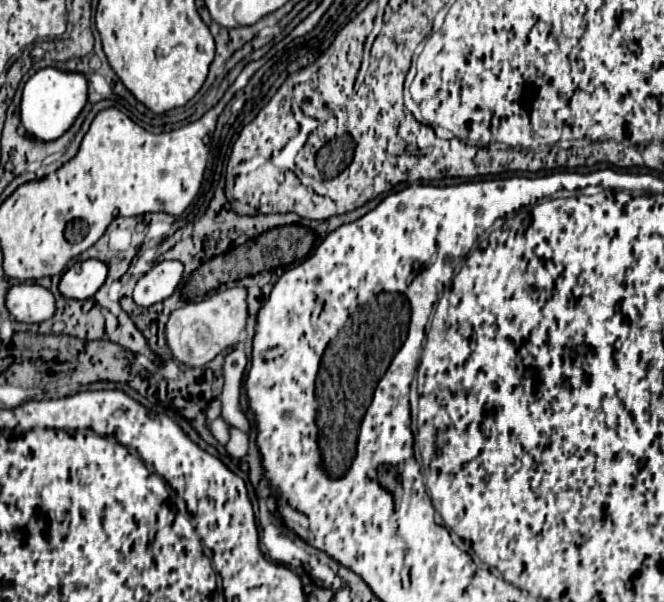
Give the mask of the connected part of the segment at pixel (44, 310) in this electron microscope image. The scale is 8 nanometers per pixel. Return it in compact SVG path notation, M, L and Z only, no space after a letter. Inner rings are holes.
M35 283L13 285L7 291L5 305L21 323L41 323L55 313L55 297Z

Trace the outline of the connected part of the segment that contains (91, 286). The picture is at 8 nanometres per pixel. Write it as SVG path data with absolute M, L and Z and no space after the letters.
M97 259L77 261L63 273L59 281L59 291L67 299L83 301L95 295L97 289L105 283L105 279L107 279L107 265L103 261Z

